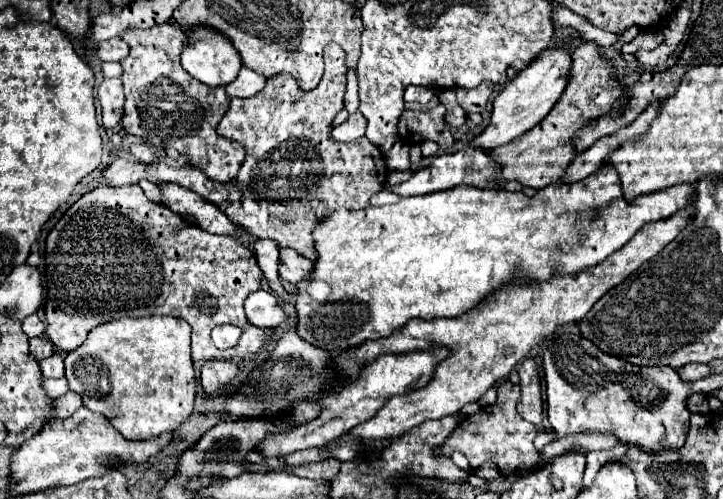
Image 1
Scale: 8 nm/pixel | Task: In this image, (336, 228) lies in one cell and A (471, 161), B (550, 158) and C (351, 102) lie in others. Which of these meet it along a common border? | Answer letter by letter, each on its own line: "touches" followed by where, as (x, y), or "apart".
A: touches (449, 188)
B: touches (548, 184)
C: apart

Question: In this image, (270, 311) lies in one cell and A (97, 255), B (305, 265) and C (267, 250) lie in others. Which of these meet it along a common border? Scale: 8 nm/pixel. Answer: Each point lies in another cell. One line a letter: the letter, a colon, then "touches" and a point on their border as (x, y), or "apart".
A: touches (246, 316)
B: apart
C: touches (276, 297)

